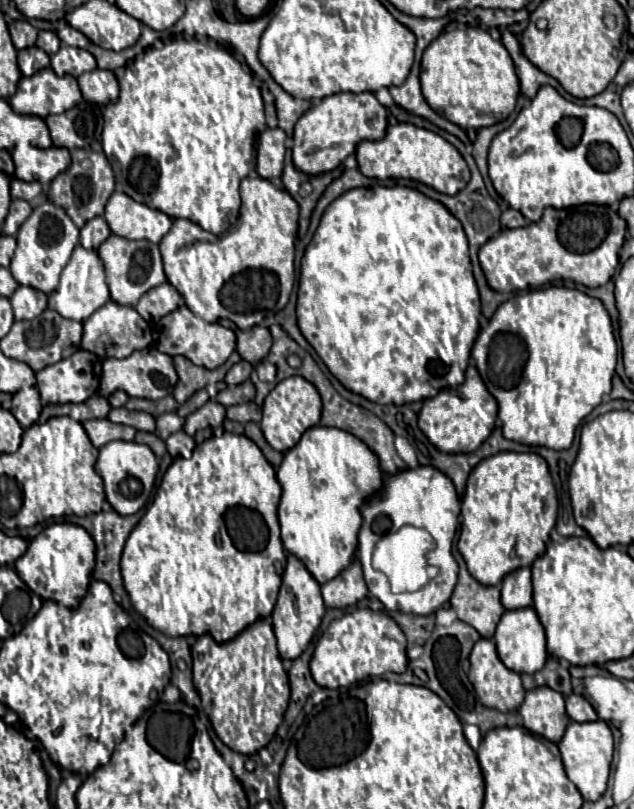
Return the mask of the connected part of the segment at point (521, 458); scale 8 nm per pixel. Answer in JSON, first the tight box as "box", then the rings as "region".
{"box":[458,451,556,585],"region":[[[502,451],[482,459],[468,477],[458,537],[458,551],[470,575],[482,581],[482,585],[498,585],[506,573],[522,565],[532,565],[550,541],[556,513],[556,487],[548,463],[538,453]]]}

